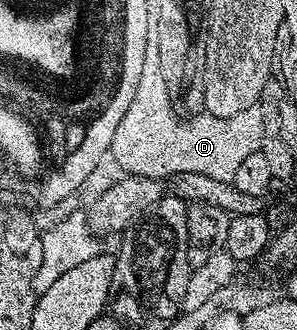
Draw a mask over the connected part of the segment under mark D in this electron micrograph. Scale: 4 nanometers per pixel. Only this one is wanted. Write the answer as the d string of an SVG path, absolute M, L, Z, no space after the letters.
M153 27L147 35L139 87L135 87L127 115L123 115L123 119L119 119L119 127L115 127L109 157L121 168L122 174L134 177L172 179L178 173L195 171L199 175L211 175L211 179L232 181L243 159L260 150L261 138L254 133L260 128L261 110L257 107L230 117L201 115L190 121L182 119L173 109L167 87L161 83L159 31Z

